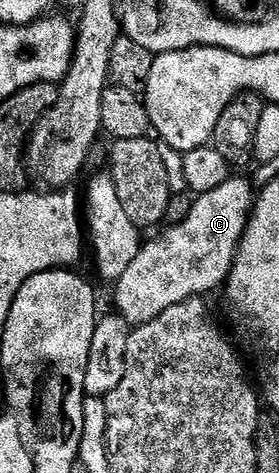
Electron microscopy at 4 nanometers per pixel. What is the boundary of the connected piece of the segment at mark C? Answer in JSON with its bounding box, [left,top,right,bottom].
[116,177,255,325]

